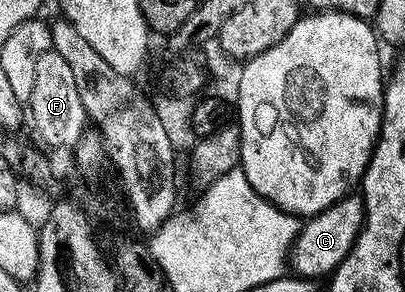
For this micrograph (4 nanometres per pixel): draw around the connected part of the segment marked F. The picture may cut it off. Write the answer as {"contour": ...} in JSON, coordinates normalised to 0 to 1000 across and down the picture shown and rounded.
{"contour":[[[131,168],[111,178],[111,192],[91,205],[81,329],[72,353],[72,418],[86,428],[109,503],[183,507],[205,476],[220,432],[215,387],[200,356],[200,325],[190,315],[190,288],[180,274],[180,243],[170,236],[170,216],[153,192],[141,192],[141,178]]]}

